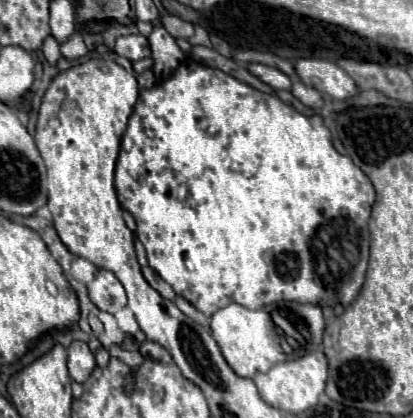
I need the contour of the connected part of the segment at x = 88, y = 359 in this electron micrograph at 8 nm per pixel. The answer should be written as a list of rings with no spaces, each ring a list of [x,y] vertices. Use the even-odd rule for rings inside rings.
[[[72,341],[72,345],[68,347],[68,371],[70,377],[78,383],[84,383],[92,369],[96,367],[94,355],[88,349],[88,345],[84,341]]]

